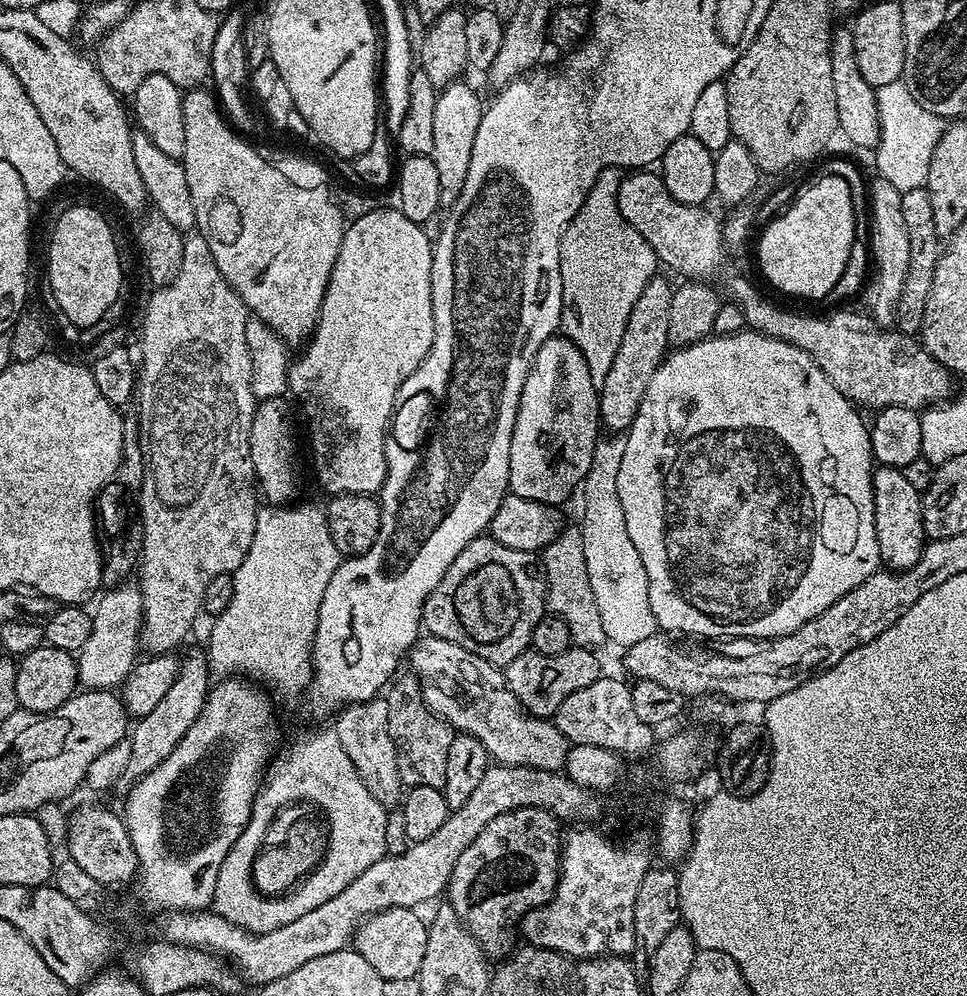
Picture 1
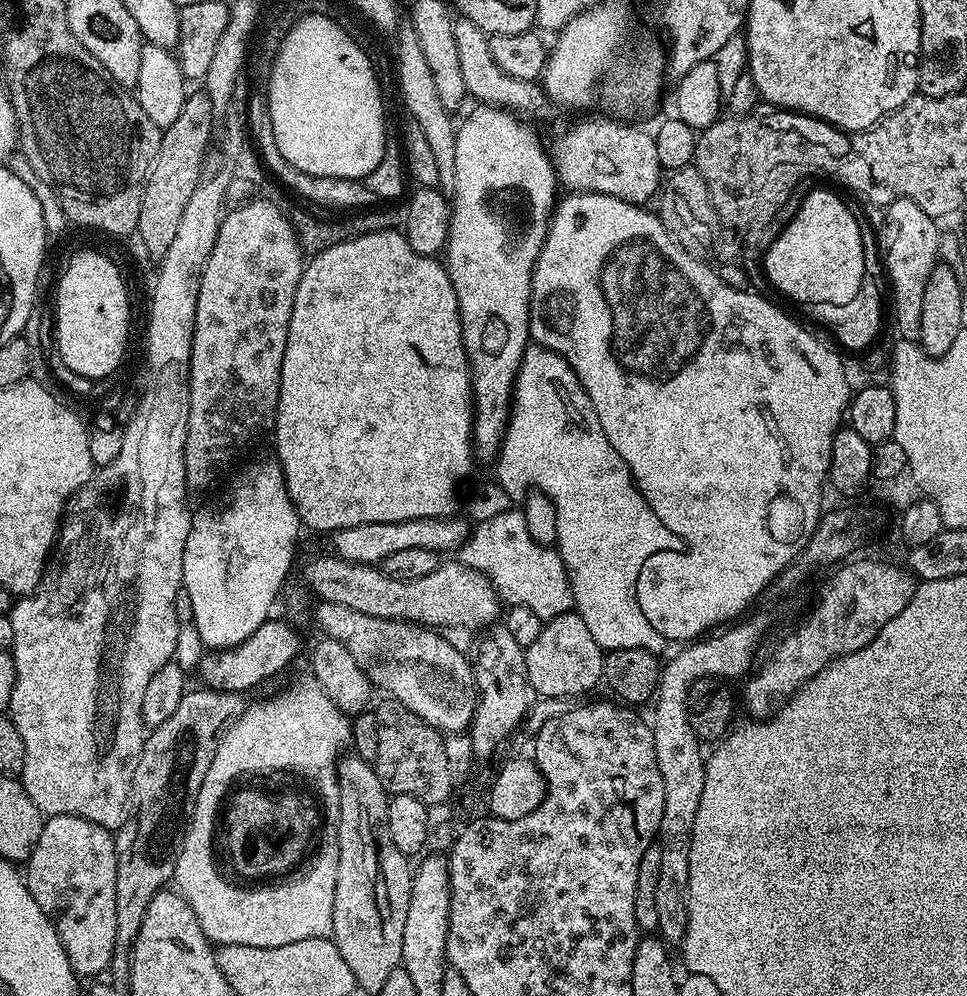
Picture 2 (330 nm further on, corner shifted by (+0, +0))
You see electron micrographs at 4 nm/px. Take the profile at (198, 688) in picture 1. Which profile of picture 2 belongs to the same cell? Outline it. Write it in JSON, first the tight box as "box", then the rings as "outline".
{"box":[26,817,118,977],"outline":[[[47,817],[26,868],[30,894],[34,894],[34,902],[51,918],[77,977],[107,973],[118,934],[118,914],[114,910],[115,835],[86,818]]]}

